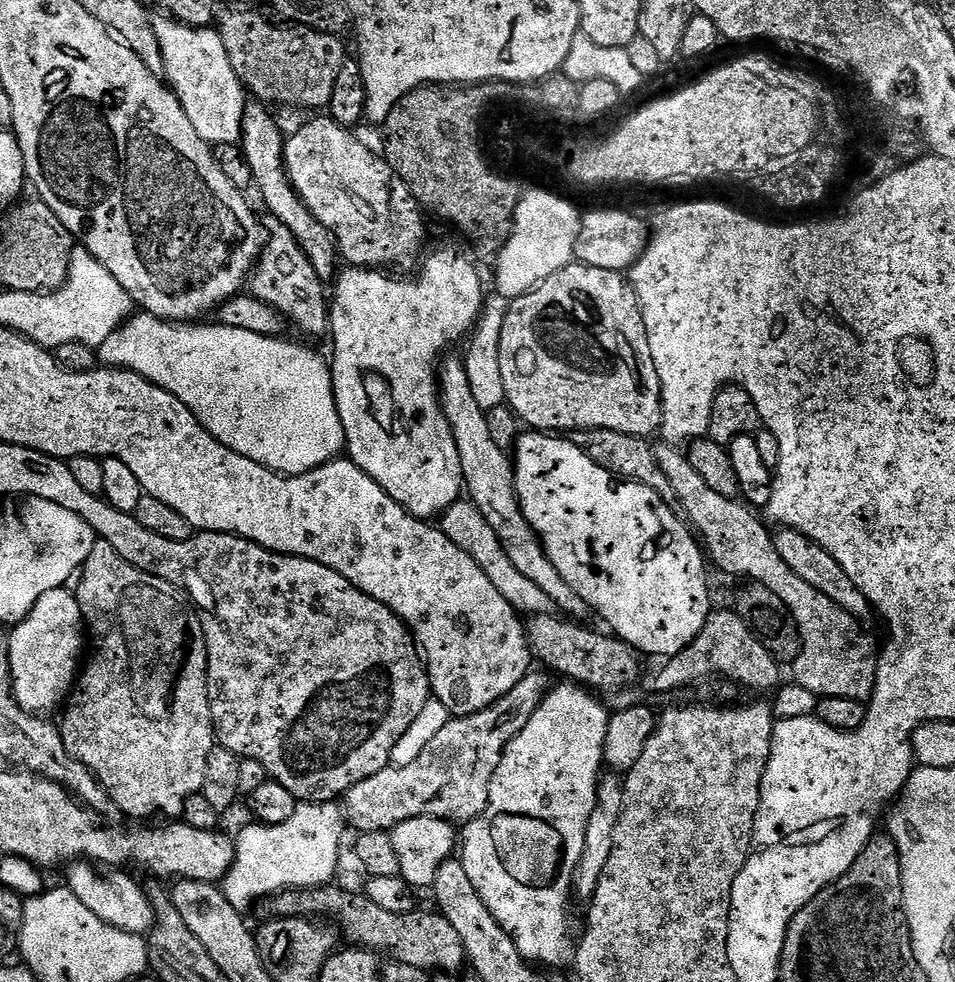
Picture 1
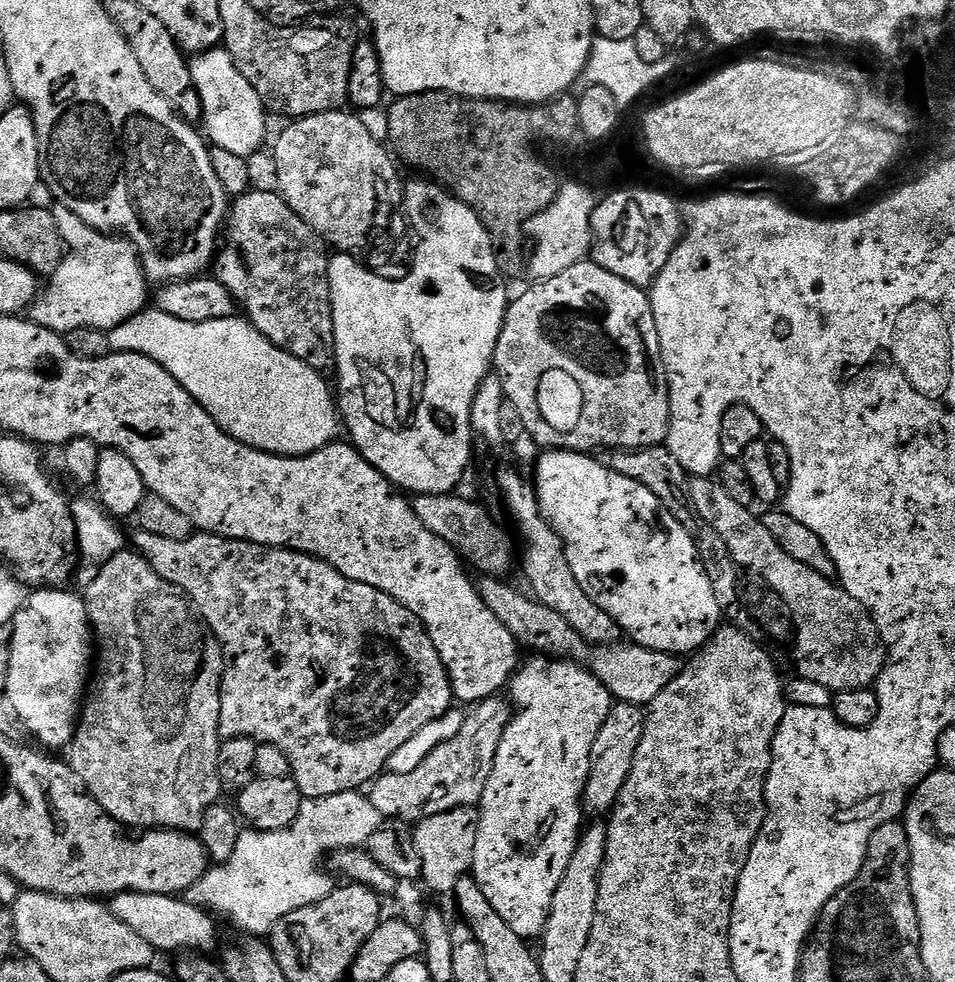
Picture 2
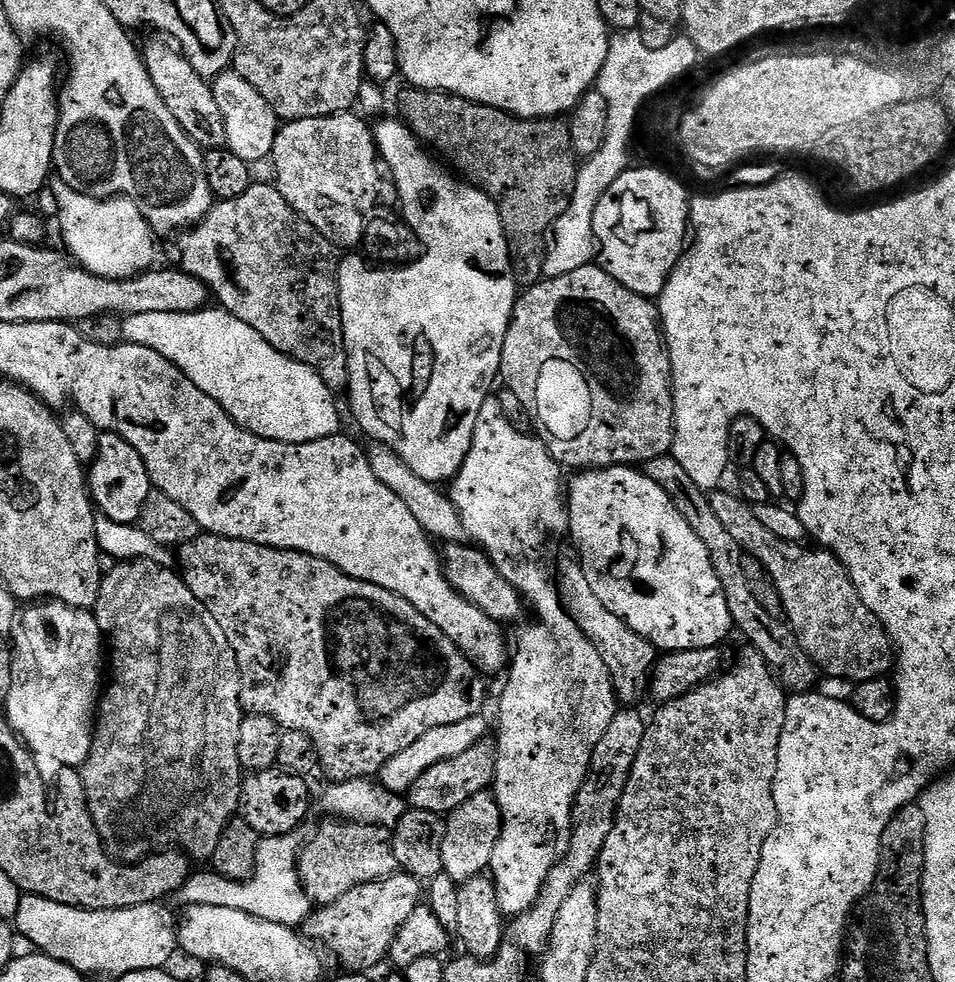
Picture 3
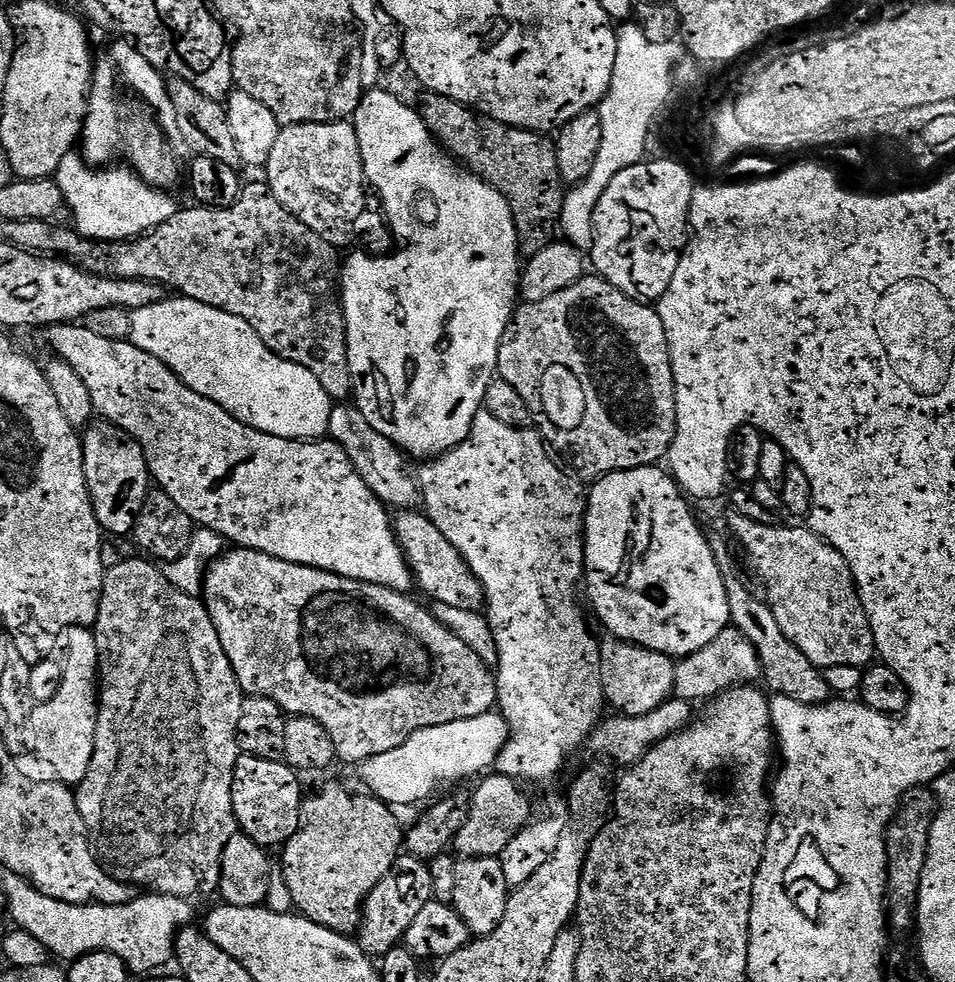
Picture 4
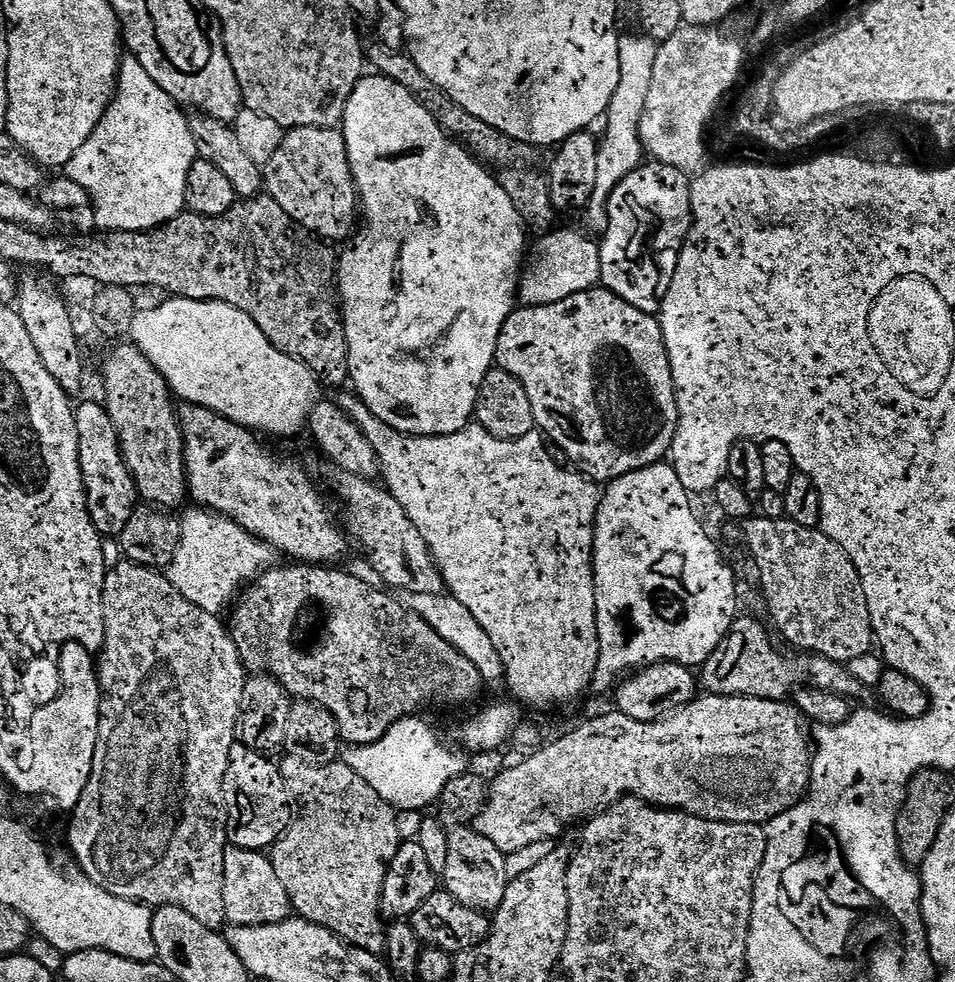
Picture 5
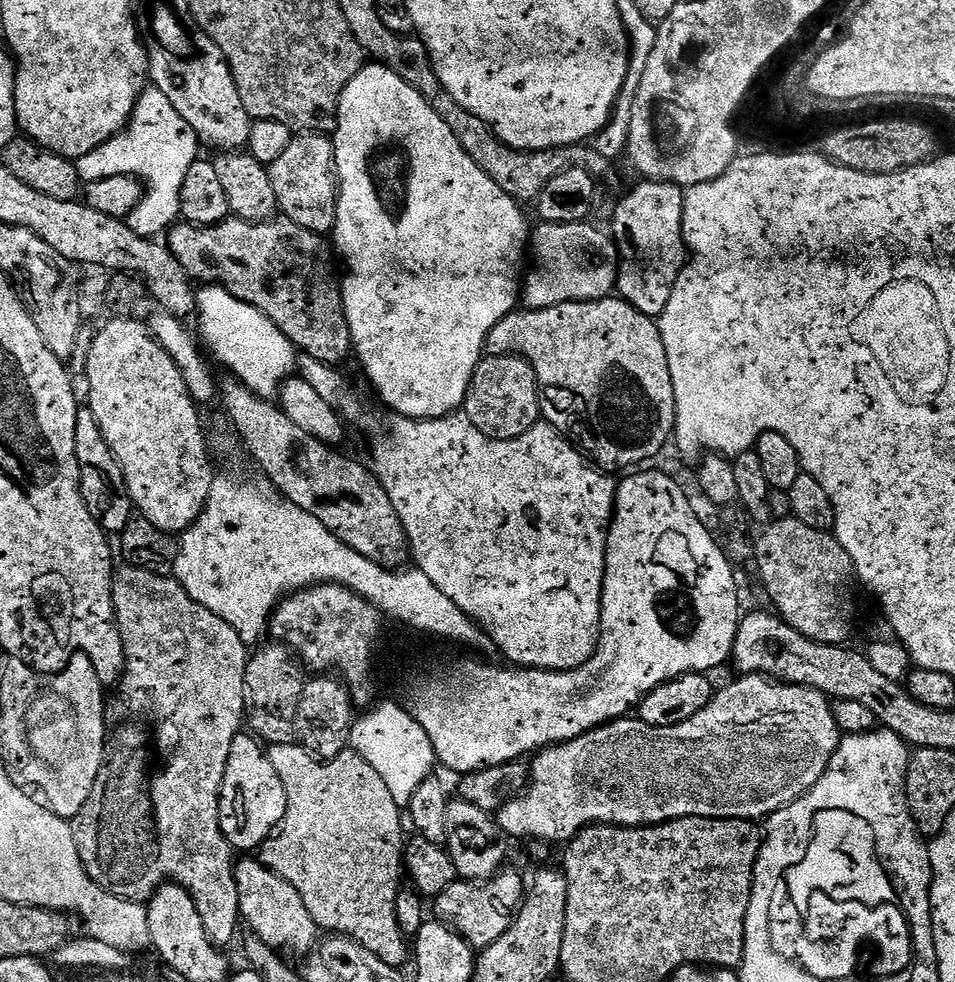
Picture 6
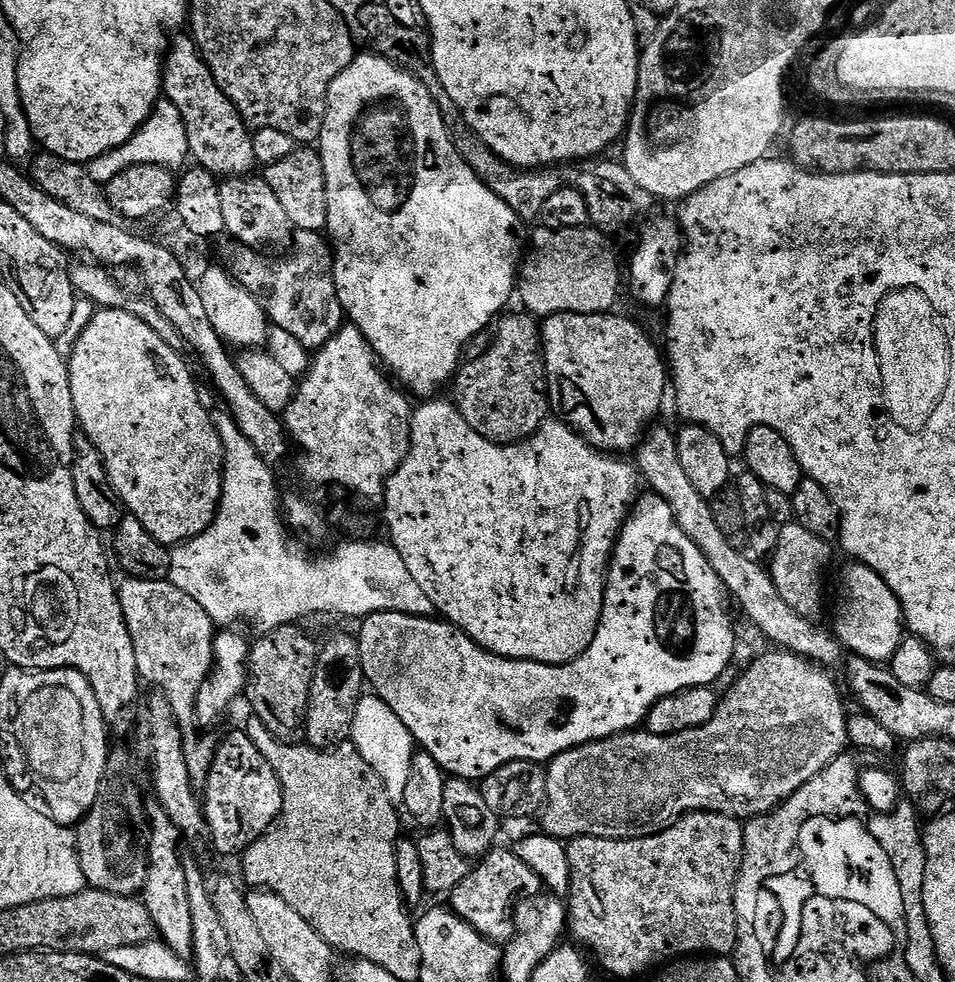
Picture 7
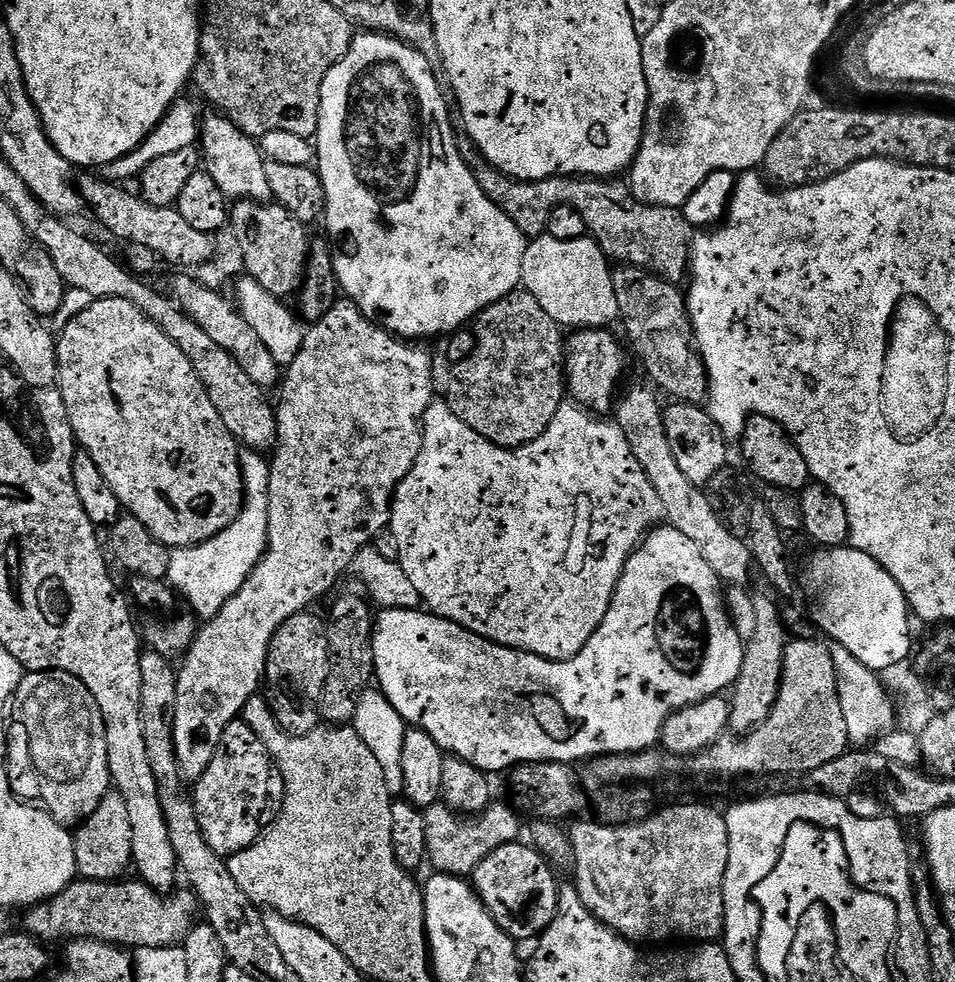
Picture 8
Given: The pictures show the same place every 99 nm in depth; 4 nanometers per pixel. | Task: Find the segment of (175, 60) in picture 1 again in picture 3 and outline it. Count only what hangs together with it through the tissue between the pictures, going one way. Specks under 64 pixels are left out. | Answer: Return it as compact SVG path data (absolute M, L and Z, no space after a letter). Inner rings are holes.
M231 70L221 72L211 81L211 85L214 102L218 102L218 110L222 114L224 144L228 151L249 162L267 161L272 155L278 121L266 98L262 98L262 94L258 94L258 90L250 86L250 82L246 82L238 73Z

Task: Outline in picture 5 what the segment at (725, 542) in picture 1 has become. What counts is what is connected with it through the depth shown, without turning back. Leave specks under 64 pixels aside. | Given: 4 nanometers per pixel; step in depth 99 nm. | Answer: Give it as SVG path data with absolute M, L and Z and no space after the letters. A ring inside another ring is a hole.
M765 516L752 518L743 525L744 540L756 559L756 568L760 571L760 584L764 587L764 600L768 603L768 612L772 615L771 623L776 623L775 631L788 640L800 644L801 649L815 652L821 656L830 656L834 660L849 662L862 658L873 651L874 633L872 619L862 590L862 578L850 562L850 554L838 546L819 528L798 526L798 522L787 518L771 520Z

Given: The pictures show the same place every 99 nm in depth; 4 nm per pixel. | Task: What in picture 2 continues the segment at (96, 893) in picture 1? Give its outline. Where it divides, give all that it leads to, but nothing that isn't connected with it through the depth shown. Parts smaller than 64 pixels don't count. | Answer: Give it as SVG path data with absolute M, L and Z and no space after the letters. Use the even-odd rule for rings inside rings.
M123 892L111 901L110 907L118 919L142 934L142 938L146 938L157 953L176 952L179 948L196 948L192 950L208 954L216 944L217 921L213 913L205 910L199 903L187 904L184 898L162 894Z

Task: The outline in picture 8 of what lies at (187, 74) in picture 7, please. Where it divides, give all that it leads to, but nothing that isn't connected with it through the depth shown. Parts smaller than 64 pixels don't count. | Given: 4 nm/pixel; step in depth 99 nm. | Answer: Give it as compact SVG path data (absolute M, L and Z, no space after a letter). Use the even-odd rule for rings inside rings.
M212 110L203 117L200 126L198 147L202 153L203 167L218 182L218 190L227 196L229 201L259 200L268 202L272 200L270 181L266 178L264 165L266 157L262 153L259 143L253 137L246 135L227 116Z

